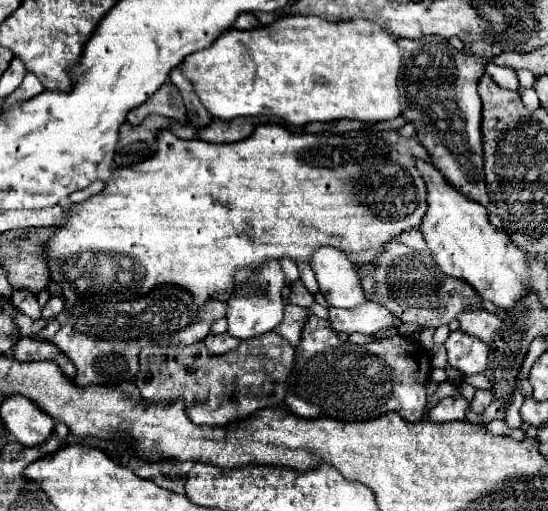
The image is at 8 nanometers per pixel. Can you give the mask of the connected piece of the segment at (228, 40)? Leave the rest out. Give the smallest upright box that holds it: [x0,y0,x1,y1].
[179,16,401,128]

